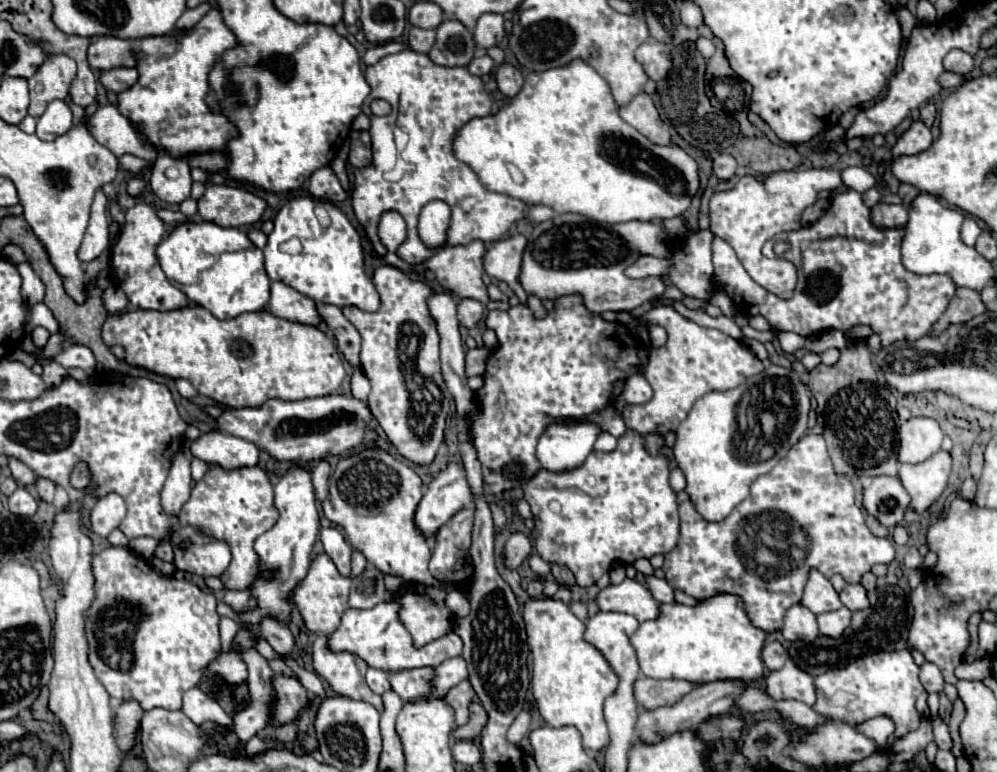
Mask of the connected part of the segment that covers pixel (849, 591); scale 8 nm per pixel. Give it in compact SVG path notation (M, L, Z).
M845 585L841 595L841 603L851 609L851 611L859 611L859 609L867 609L867 593L863 589L863 585Z

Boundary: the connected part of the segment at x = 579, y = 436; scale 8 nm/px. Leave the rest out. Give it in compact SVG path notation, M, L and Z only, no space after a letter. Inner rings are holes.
M561 423L549 425L537 441L537 459L541 467L549 471L579 467L593 451L599 431L601 429L593 423L579 423L573 427Z

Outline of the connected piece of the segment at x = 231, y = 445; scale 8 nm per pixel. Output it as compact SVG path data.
M221 431L201 433L195 441L185 439L185 445L191 449L193 457L205 463L217 463L223 469L253 467L259 461L259 449L255 443Z

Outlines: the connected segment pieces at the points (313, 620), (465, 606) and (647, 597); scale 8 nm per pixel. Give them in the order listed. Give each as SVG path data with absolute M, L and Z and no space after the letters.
M321 553L317 557L313 557L307 577L303 581L299 581L297 587L293 589L291 601L299 609L299 613L301 613L301 617L303 617L309 631L315 631L319 635L331 635L339 627L341 615L347 609L349 587L351 587L351 579L339 575L339 571L337 571L335 563L331 561L331 557Z
M457 589L457 591L447 591L447 609L455 615L455 617L465 617L469 613L469 601L465 599L465 595Z
M625 579L619 585L607 585L597 595L599 611L621 611L637 617L637 621L655 619L659 603L651 597L649 589L635 579Z

